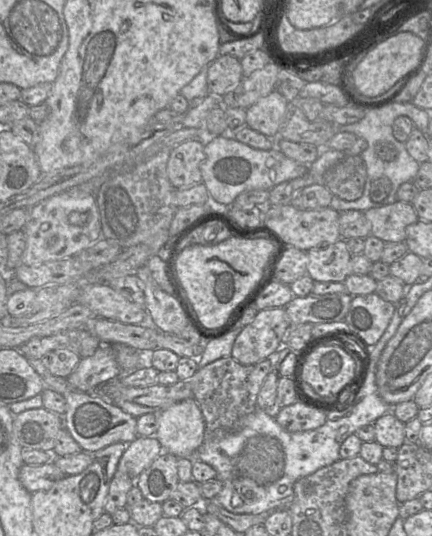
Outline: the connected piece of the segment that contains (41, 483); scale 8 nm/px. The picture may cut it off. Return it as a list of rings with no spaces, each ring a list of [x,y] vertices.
[[[49,461],[42,465],[24,464],[19,470],[19,481],[21,485],[30,493],[51,488],[57,481],[64,478],[65,474]]]

